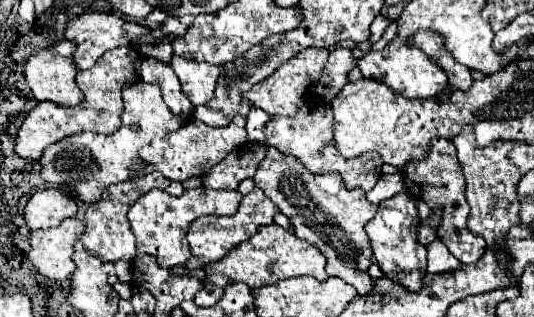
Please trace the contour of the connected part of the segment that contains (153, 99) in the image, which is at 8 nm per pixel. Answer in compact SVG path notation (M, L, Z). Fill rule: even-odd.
M137 82L133 86L123 88L123 126L113 134L93 134L93 132L81 132L75 136L69 136L53 146L49 146L39 160L43 166L41 176L45 182L57 188L65 188L71 192L71 184L77 188L77 194L83 202L97 202L101 198L103 190L111 184L127 182L135 174L143 172L143 158L139 158L139 150L147 144L151 144L157 136L167 136L169 132L175 132L181 128L181 120L171 114L167 104L161 98L161 90L155 84Z

